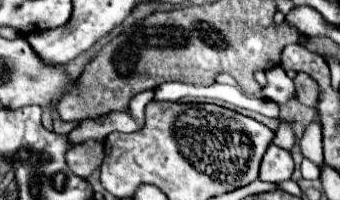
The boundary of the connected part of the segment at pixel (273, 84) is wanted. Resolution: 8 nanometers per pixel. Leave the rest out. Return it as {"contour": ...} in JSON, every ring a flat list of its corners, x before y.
{"contour":[[280,66,266,70,266,78,268,84,262,88,260,98,272,100,276,104,286,104,288,100,292,100,296,90,292,88,292,80,286,76,286,72]]}

